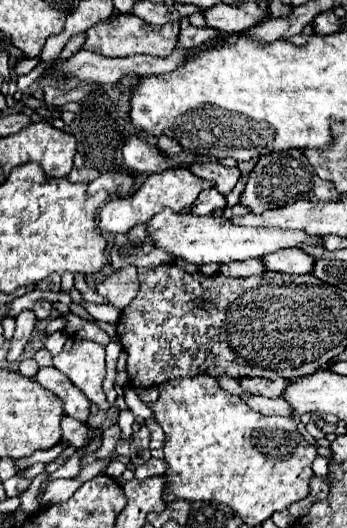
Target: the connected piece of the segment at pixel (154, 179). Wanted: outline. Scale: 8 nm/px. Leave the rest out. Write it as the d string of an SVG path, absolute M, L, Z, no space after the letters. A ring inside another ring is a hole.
M172 168L160 174L150 174L134 194L126 198L114 198L104 204L104 208L100 210L100 230L110 234L128 234L132 226L148 222L156 212L162 212L164 208L172 208L174 212L188 212L192 200L196 200L200 190L206 188L212 188L212 184L194 176L192 172L188 172L188 168Z

